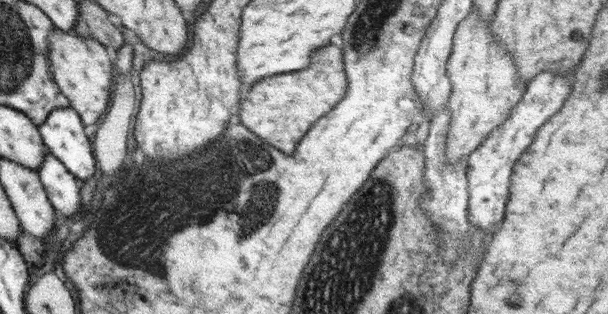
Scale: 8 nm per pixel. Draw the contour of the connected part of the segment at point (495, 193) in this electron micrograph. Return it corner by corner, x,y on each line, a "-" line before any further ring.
544,71
538,79
532,79
526,87
524,97
515,105
505,122
500,123
491,134
482,141
481,146
468,158
468,220
470,225
492,232
504,217
509,197
511,177
514,166
521,155
530,147
535,133
540,130
570,95
570,75
558,77

